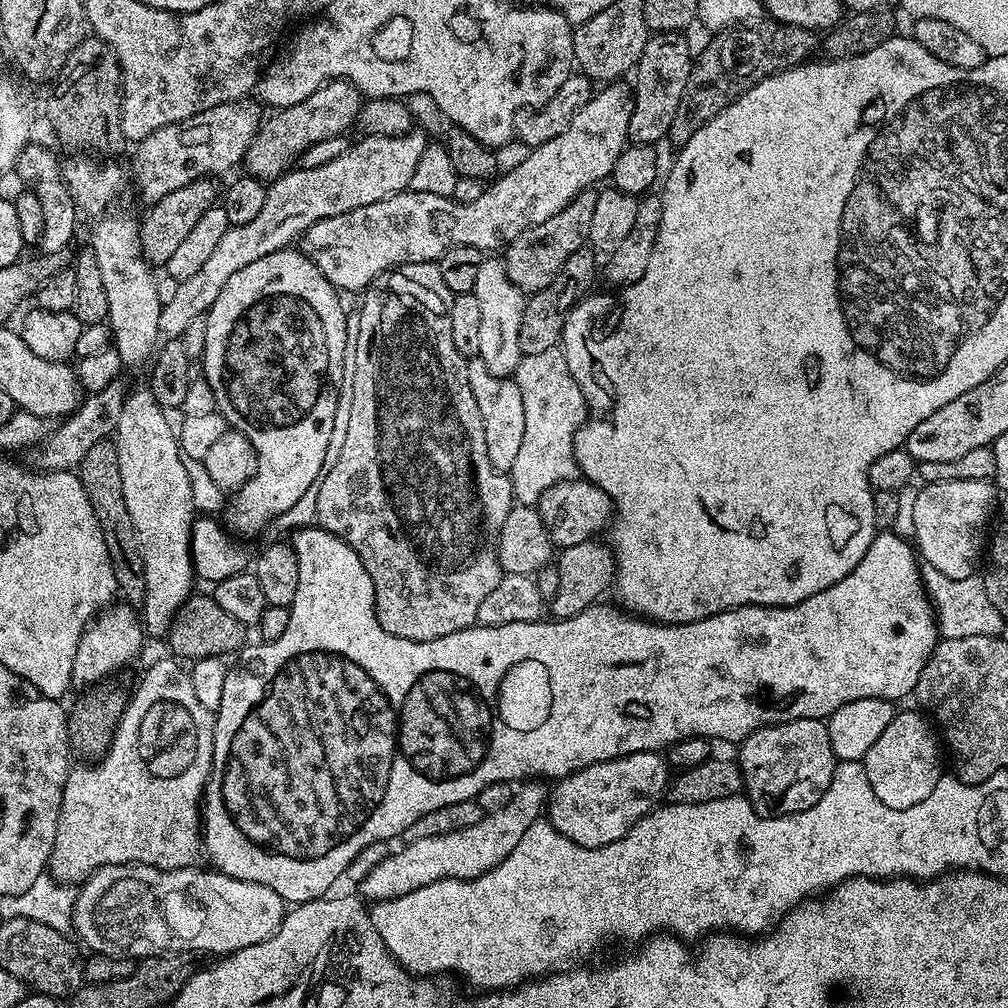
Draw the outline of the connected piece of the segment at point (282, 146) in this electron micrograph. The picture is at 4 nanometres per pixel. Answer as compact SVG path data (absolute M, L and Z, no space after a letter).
M332 80L328 84L323 84L310 98L302 98L302 102L294 102L294 106L286 106L271 113L272 117L265 119L257 130L256 137L249 144L249 148L244 154L242 168L247 175L258 178L265 182L277 180L284 175L299 161L303 152L308 147L314 146L315 143L323 139L343 136L355 125L356 119L360 116L360 106L362 97L360 91L353 86L348 80Z

